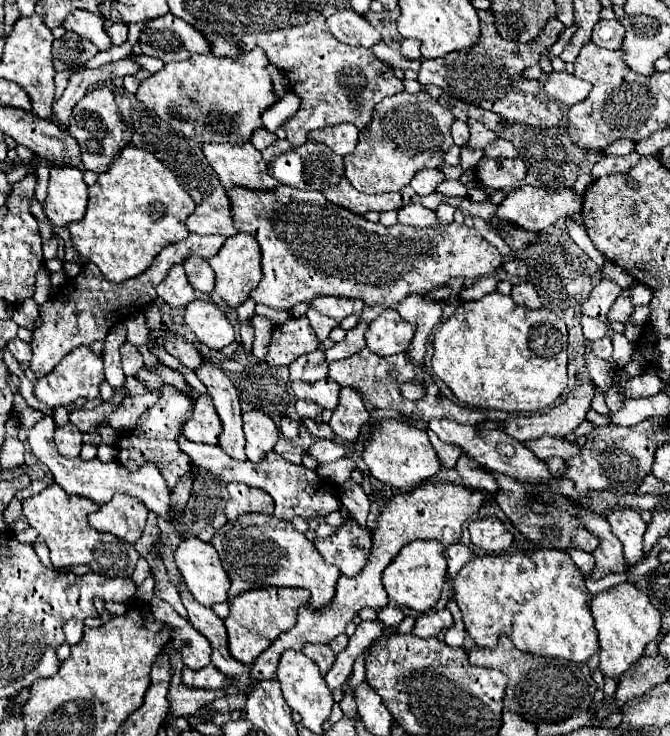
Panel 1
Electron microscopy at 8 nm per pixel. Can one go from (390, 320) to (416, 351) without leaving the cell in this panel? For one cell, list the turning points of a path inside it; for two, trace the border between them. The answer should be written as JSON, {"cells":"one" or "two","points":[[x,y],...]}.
{"cells":"two","points":[[394,308],[396,309],[396,311],[398,311],[402,319],[415,323],[417,327],[412,344],[410,345],[410,348],[407,350],[407,352]]}

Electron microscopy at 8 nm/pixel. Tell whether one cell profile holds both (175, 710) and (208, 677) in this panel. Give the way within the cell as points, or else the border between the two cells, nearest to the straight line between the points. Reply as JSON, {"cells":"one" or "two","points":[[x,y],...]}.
{"cells":"two","points":[[181,672],[181,682],[188,689],[219,690],[224,688]]}

